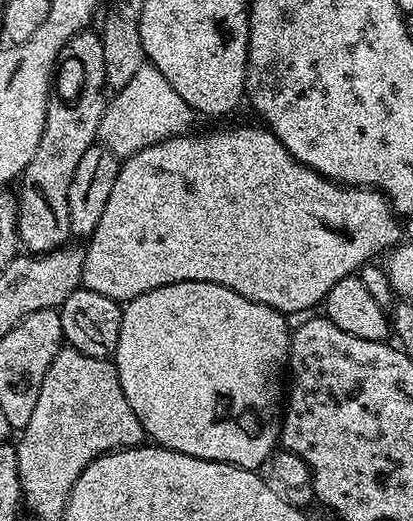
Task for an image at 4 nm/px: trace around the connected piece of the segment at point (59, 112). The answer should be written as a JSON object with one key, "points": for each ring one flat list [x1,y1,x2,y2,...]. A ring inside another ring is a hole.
{"points":[[86,29,78,33,66,48,82,67,84,89,72,105,66,105,58,99,51,100,44,119,44,135,40,135,36,155,32,155,32,163,28,163,17,182,18,239,21,248,30,255,50,253,71,240,68,187,72,187,72,175,76,175,76,167,84,151,98,141,100,119,108,100,107,92,104,93,107,72,101,36,97,32,90,32]]}

